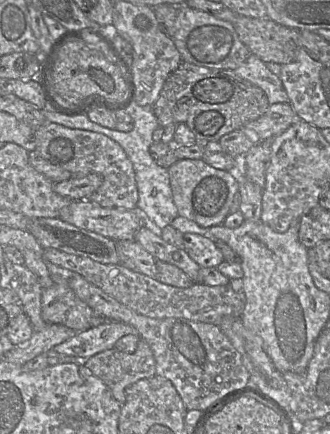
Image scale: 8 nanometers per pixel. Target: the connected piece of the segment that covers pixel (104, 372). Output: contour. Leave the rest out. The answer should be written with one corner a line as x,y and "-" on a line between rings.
141,337
133,353
111,348
86,359
84,366
111,390
120,405
132,384
156,375
153,352

